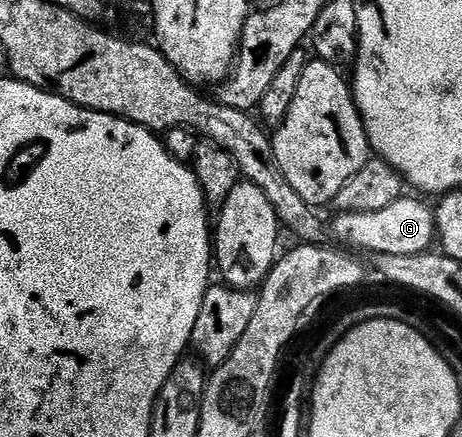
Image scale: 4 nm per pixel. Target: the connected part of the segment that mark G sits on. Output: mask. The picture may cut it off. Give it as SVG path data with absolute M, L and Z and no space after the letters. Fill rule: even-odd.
M403 196L397 198L388 208L380 208L372 212L335 213L334 223L330 222L328 229L336 243L343 242L351 251L371 250L374 256L391 254L392 256L416 256L425 254L435 245L436 231L434 229L434 211L429 205L421 202L423 199Z

